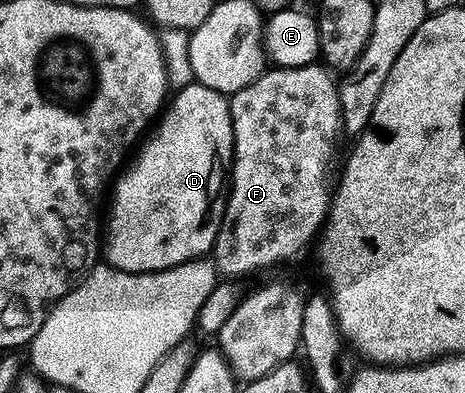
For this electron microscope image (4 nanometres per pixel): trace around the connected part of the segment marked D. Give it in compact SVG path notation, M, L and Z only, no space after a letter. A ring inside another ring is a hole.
M190 82L178 87L176 92L177 97L175 97L174 100L172 97L172 99L168 101L163 115L156 121L155 127L152 129L152 132L154 131L153 137L151 137L145 145L142 143L140 147L136 149L136 152L138 151L137 157L135 157L135 152L132 159L128 161L124 171L116 177L115 183L111 188L111 199L107 204L107 223L103 228L103 260L108 267L118 268L121 272L162 272L168 268L186 264L188 260L202 259L206 254L212 253L213 243L216 242L217 235L221 229L221 220L225 217L227 177L230 175L233 167L233 123L231 122L229 100L225 94L216 92L196 82Z

